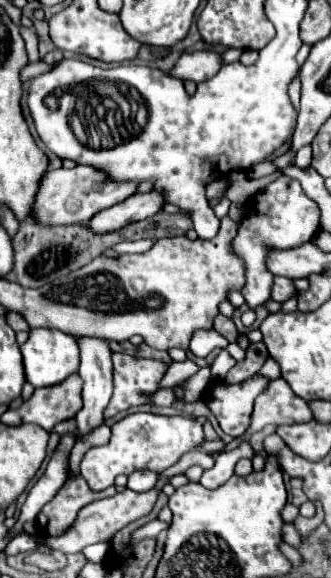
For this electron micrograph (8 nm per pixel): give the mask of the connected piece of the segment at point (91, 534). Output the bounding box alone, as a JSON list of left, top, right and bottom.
[41,478,169,554]

